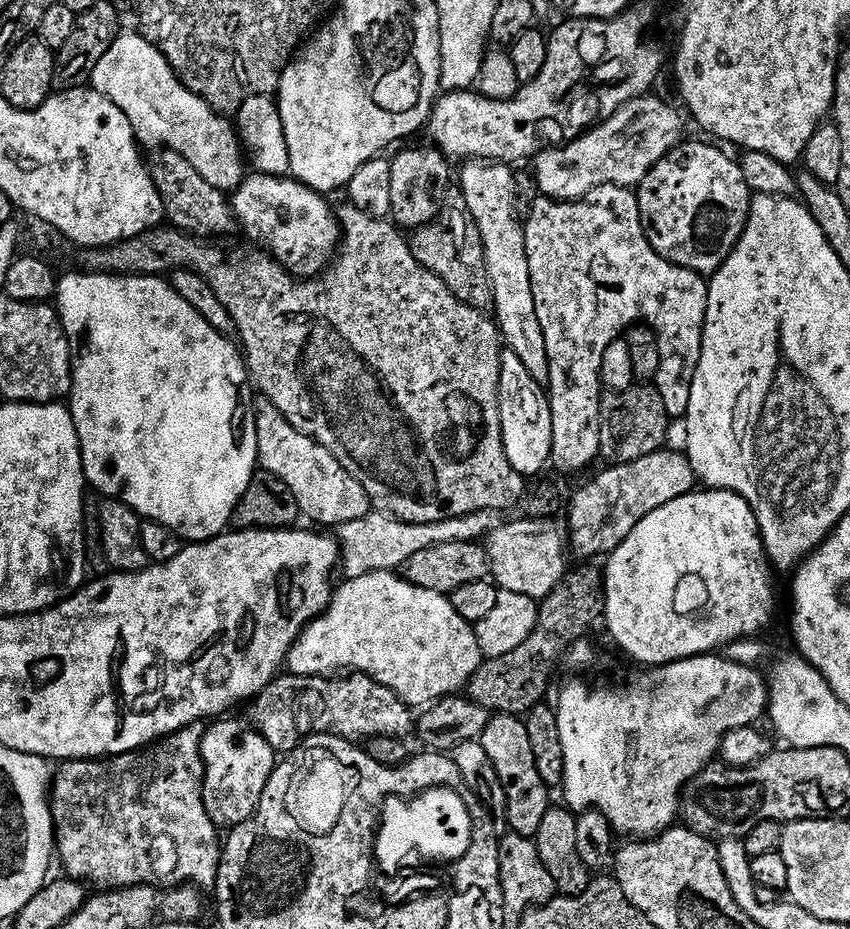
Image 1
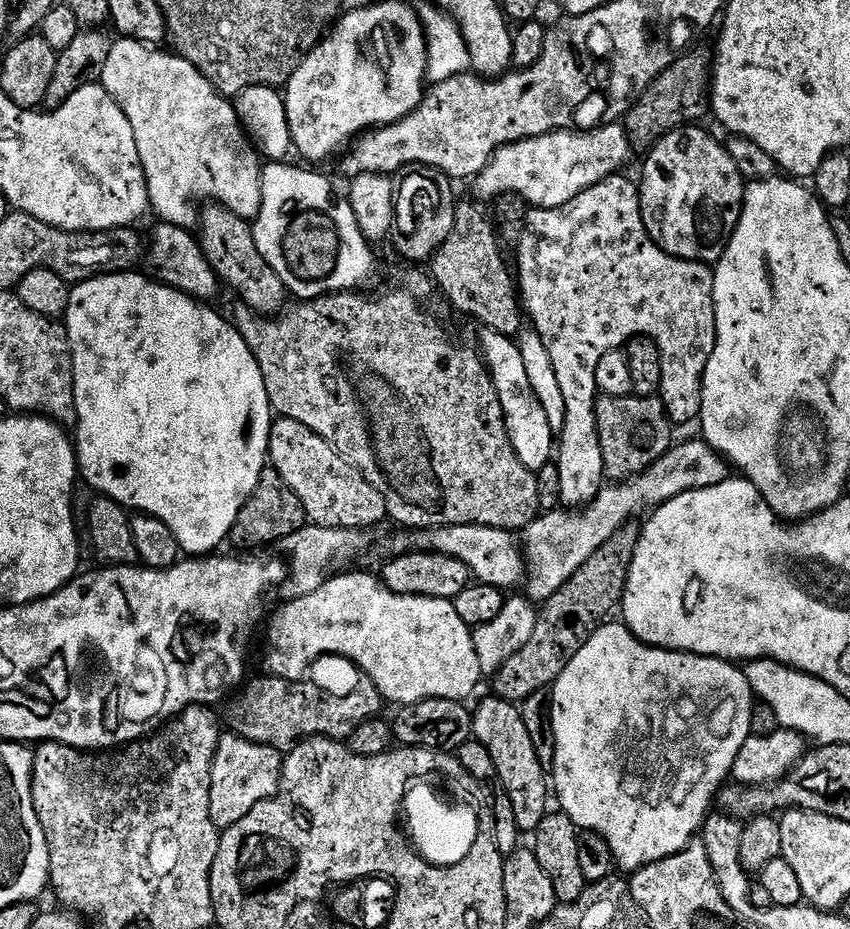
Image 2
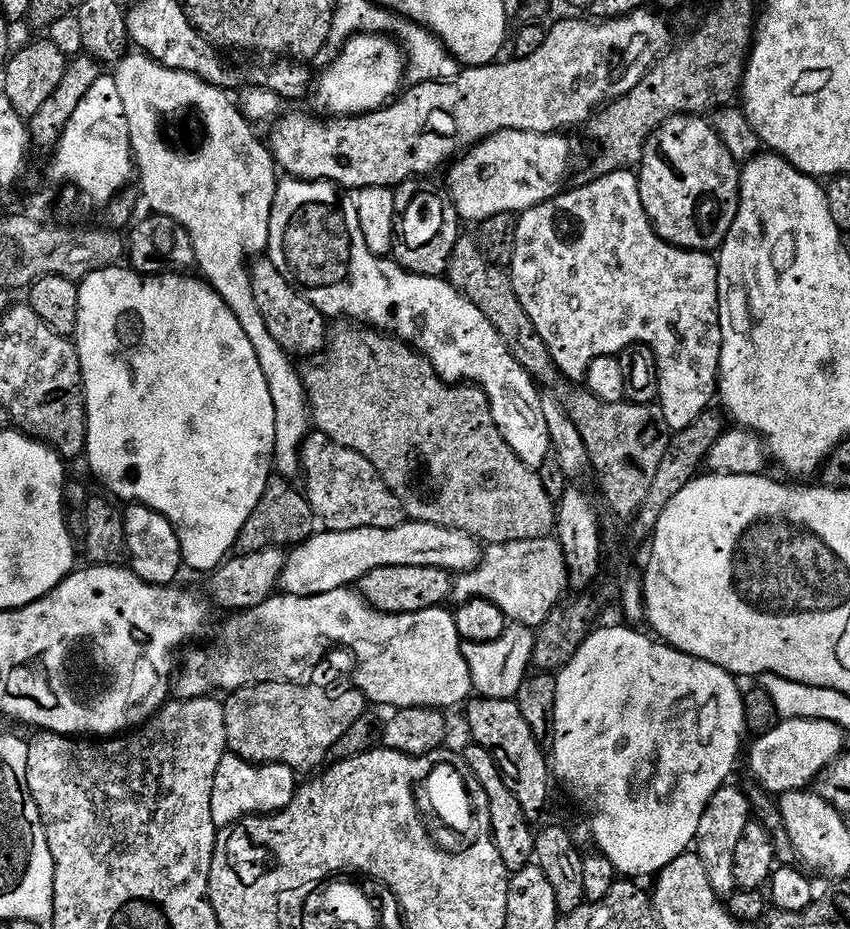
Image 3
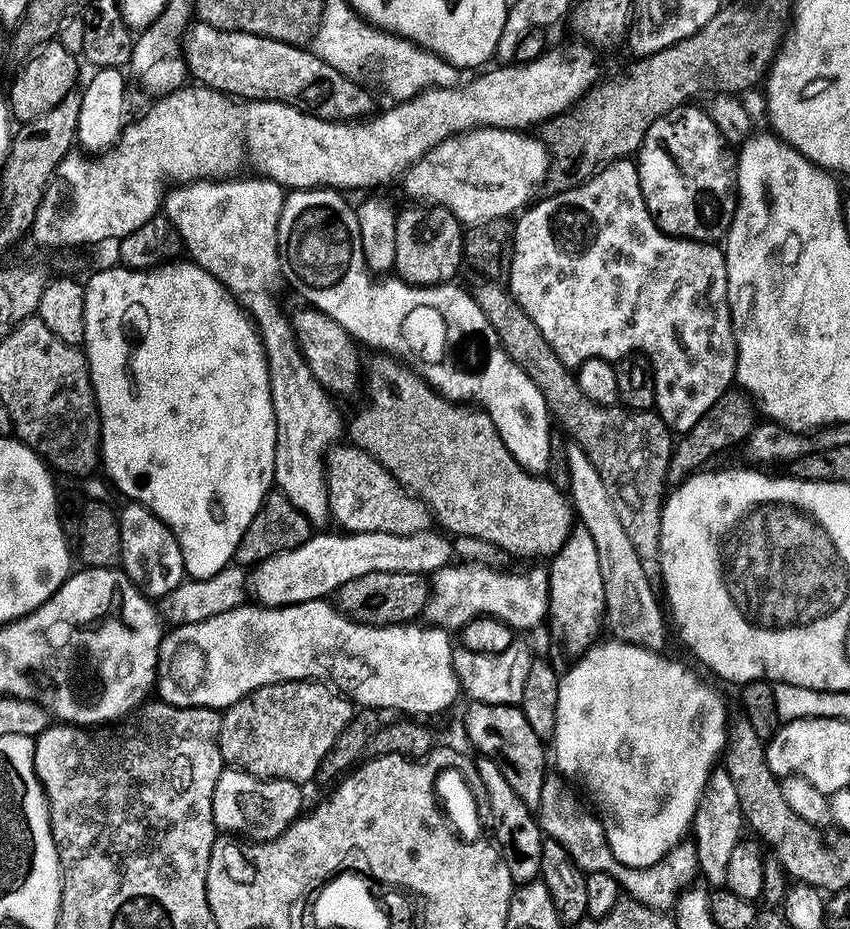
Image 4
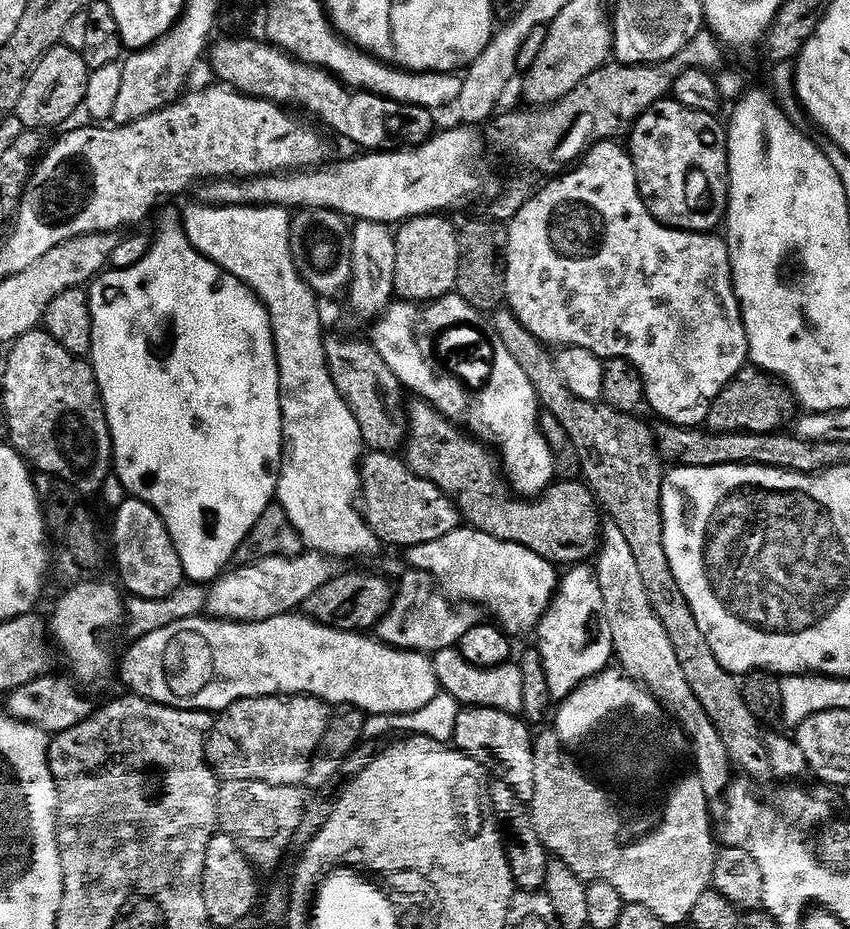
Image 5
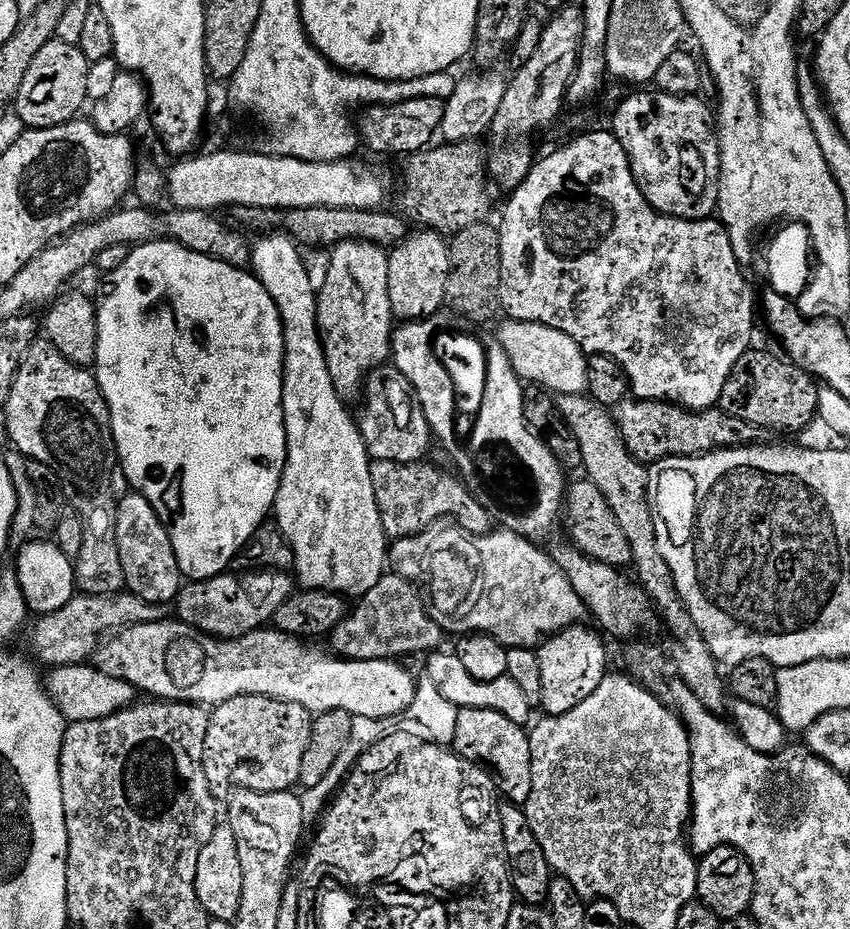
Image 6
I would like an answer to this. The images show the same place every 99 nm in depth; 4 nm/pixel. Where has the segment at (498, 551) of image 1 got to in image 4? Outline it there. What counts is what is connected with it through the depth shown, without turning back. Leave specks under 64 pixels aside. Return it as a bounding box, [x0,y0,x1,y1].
[250,530,454,608]

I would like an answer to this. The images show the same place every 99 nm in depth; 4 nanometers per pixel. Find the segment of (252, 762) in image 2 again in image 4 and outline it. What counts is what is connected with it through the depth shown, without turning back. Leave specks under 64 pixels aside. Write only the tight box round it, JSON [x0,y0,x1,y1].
[214,770,305,842]

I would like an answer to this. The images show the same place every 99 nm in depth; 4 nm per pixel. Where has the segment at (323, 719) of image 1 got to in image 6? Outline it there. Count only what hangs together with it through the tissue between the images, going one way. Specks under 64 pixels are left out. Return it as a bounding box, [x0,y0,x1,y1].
[204,696,313,793]

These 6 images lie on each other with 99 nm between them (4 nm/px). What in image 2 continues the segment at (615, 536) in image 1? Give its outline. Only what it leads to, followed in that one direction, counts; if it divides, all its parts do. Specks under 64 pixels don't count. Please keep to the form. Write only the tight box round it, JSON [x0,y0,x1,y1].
[522,438,730,606]

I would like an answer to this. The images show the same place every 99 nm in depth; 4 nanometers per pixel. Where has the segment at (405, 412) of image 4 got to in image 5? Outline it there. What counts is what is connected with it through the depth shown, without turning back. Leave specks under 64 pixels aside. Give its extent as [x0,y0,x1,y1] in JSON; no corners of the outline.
[406,398,602,566]

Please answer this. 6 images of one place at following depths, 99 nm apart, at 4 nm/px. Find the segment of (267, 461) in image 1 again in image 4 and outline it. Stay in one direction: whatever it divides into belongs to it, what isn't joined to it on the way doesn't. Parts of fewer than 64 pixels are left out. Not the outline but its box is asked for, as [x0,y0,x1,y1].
[326,446,434,536]

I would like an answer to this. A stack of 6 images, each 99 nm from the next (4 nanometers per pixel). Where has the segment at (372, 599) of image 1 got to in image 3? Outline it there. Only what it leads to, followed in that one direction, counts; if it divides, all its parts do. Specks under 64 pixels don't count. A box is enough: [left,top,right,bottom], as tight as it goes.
[174,587,474,710]

